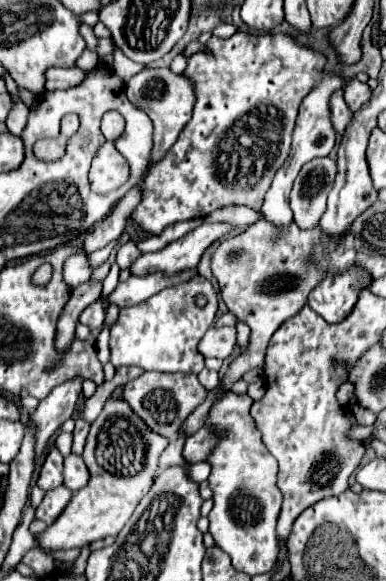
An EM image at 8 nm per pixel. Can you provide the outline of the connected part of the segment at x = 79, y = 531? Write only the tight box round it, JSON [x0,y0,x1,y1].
[39,398,169,550]

